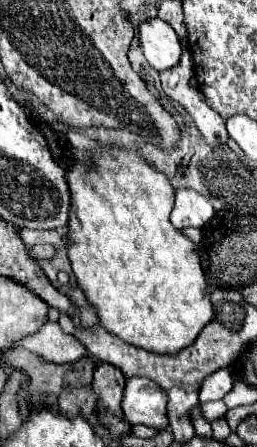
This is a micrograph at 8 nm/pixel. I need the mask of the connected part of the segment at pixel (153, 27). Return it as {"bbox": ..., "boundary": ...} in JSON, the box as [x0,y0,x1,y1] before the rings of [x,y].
{"bbox":[139,18,181,72],"boundary":[[[151,18],[139,26],[139,34],[145,58],[157,72],[169,70],[179,62],[181,42],[171,24],[161,18]]]}

